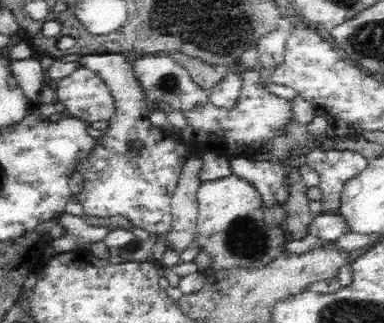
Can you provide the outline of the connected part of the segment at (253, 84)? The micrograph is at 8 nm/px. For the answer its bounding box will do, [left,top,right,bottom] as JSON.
[176,68,295,157]

